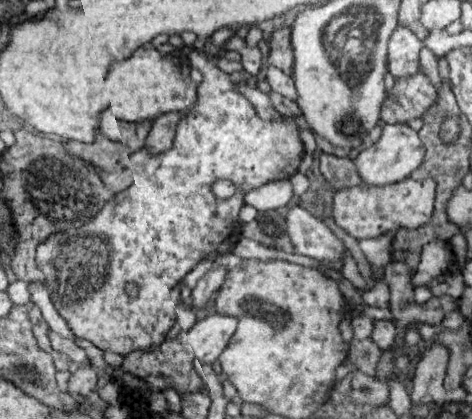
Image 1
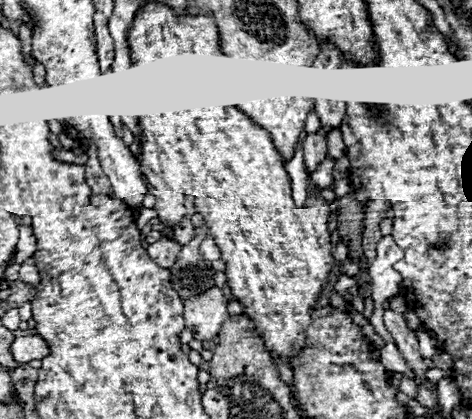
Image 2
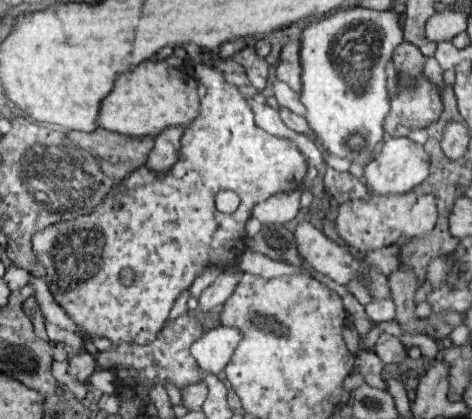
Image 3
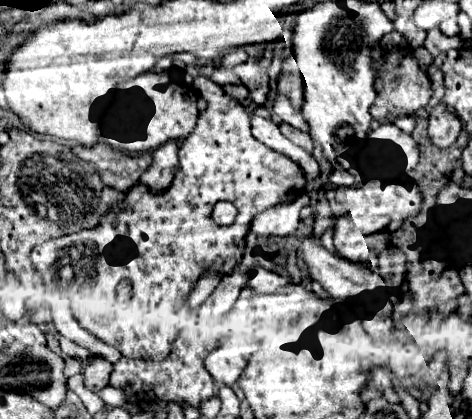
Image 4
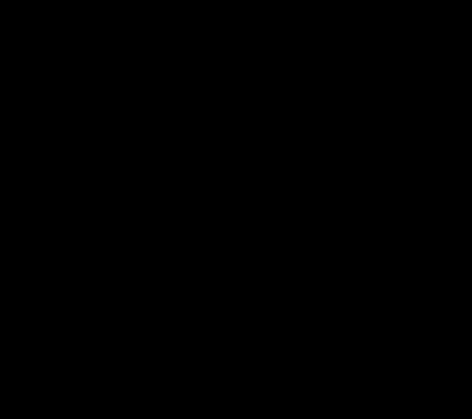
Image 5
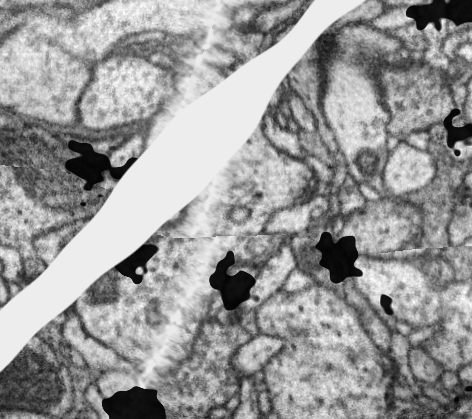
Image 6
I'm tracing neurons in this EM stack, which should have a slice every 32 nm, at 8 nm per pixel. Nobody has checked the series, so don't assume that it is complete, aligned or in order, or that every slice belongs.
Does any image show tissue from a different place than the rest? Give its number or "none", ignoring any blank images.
2

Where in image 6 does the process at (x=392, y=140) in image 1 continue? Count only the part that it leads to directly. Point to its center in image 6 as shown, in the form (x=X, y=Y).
(x=406, y=170)

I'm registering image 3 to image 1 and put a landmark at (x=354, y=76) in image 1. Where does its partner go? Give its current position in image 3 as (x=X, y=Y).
(x=358, y=88)

